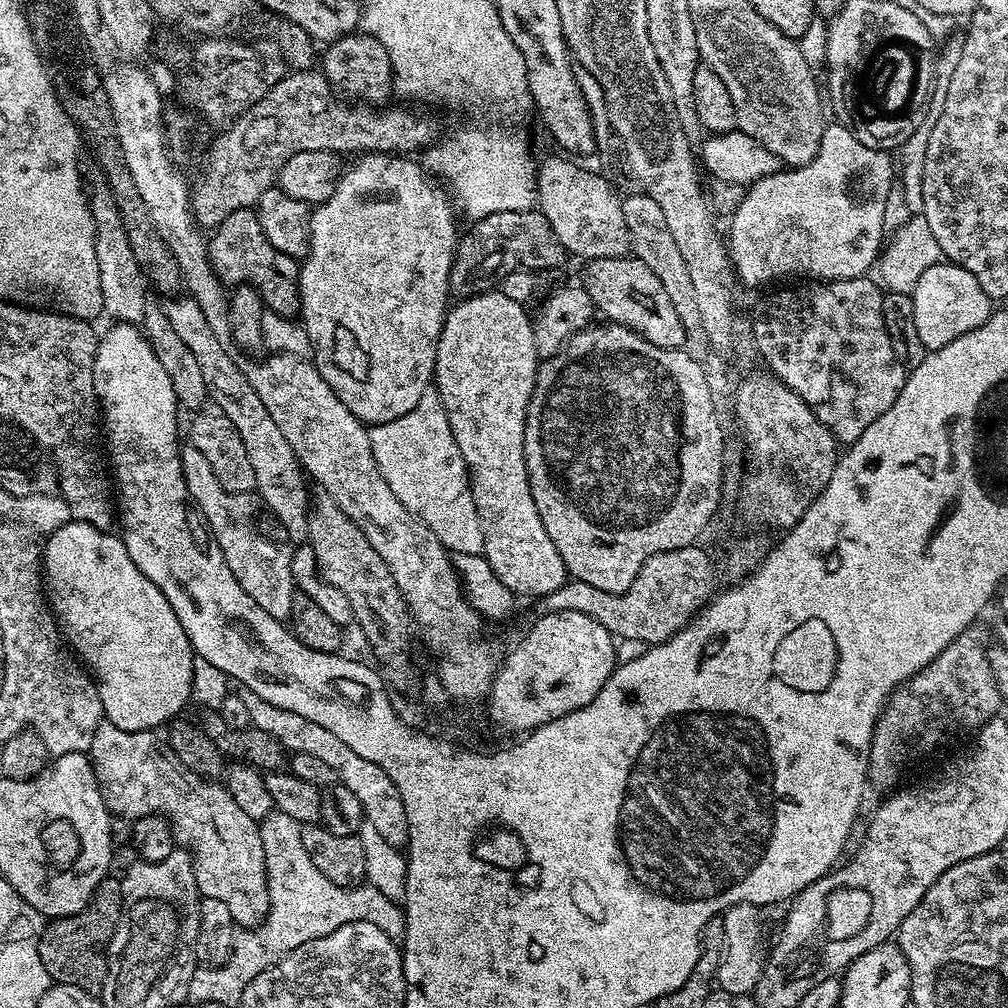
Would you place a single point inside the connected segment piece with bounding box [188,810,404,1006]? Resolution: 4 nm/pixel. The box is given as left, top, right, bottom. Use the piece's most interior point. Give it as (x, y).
(303, 904)

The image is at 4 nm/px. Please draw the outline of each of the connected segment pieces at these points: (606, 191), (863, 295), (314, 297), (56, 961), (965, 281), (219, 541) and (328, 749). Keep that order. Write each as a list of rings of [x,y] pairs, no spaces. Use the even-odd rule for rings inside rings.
[[[555,155],[541,164],[539,161],[536,198],[539,212],[544,215],[546,222],[550,222],[550,226],[554,226],[554,234],[558,234],[558,242],[562,242],[565,253],[572,255],[573,252],[581,256],[584,262],[628,256],[630,241],[626,218],[622,218],[621,194],[599,171],[591,172],[575,159]]]
[[[868,276],[804,282],[801,288],[784,288],[764,296],[752,308],[750,340],[756,343],[767,371],[774,373],[794,394],[806,402],[818,422],[831,430],[841,445],[853,444],[870,422],[878,422],[898,398],[906,371],[894,356],[890,337],[883,325],[882,302],[885,293]]]
[[[369,152],[361,155],[352,168],[343,173],[336,181],[336,189],[332,197],[324,203],[315,205],[308,217],[307,251],[300,264],[300,311],[298,320],[308,335],[308,347],[314,353],[316,369],[326,378],[330,390],[358,418],[365,426],[375,426],[394,422],[394,418],[402,418],[402,414],[410,414],[414,406],[422,398],[422,394],[430,391],[436,374],[436,351],[438,350],[438,338],[442,334],[444,318],[450,307],[450,270],[456,257],[456,245],[458,243],[458,231],[456,232],[456,220],[452,217],[454,204],[449,193],[439,183],[434,182],[433,177],[424,171],[415,159],[401,158],[396,154],[383,152]]]
[[[109,874],[102,882],[98,882],[84,911],[73,916],[57,916],[45,923],[38,954],[46,974],[50,974],[55,983],[78,986],[93,994],[103,993],[108,973],[108,947],[120,921],[124,901],[120,880],[114,876]]]
[[[951,262],[930,266],[921,278],[918,278],[918,284],[910,295],[913,300],[917,336],[927,351],[941,349],[962,334],[977,329],[992,313],[992,299],[979,285],[974,274]]]
[[[191,442],[185,443],[181,447],[180,461],[182,462],[182,478],[186,482],[188,499],[192,501],[196,511],[200,513],[211,539],[222,550],[222,558],[226,558],[226,566],[230,566],[234,578],[238,578],[242,590],[246,590],[246,594],[250,594],[250,598],[254,598],[254,602],[258,602],[258,606],[262,606],[262,610],[266,610],[266,614],[270,614],[281,622],[287,621],[292,614],[292,594],[294,591],[292,553],[287,547],[285,549],[279,548],[274,541],[267,540],[260,533],[260,528],[256,525],[255,520],[256,504],[258,508],[257,493],[255,491],[225,492],[222,482],[218,482],[214,470],[207,464],[206,458]]]
[[[250,691],[243,693],[246,710],[250,710],[252,719],[251,727],[264,730],[289,753],[310,754],[325,761],[337,774],[339,783],[345,784],[349,790],[357,795],[358,802],[362,802],[365,821],[386,838],[386,842],[397,846],[404,846],[408,843],[408,823],[406,822],[406,806],[402,806],[402,798],[390,782],[390,778],[381,768],[374,766],[374,762],[366,762],[366,758],[354,754],[350,746],[345,746],[335,734],[330,734],[322,726],[310,722],[310,718],[302,718],[302,714],[290,714],[290,710],[278,710],[278,706],[270,706],[258,694]]]

